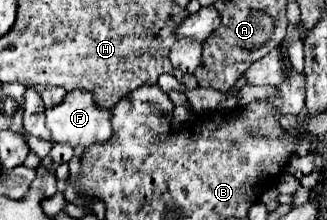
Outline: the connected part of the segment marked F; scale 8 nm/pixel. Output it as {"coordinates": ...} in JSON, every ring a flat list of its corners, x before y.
{"coordinates":[[71,90,65,94,63,102,47,108,47,128,51,130,51,136,55,142,67,142,73,148,77,146,91,146,97,142,105,142,111,136,111,110,103,110,95,100,91,92,85,90]]}

